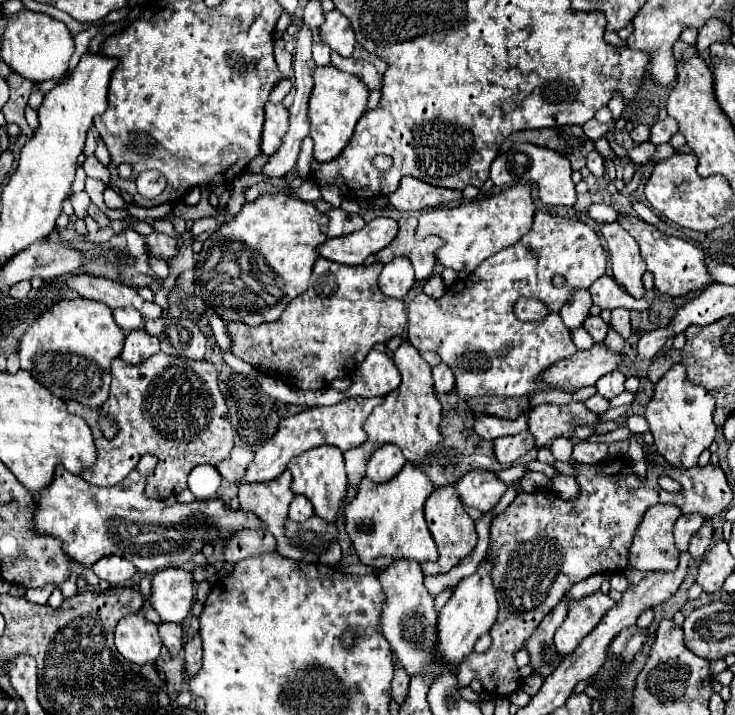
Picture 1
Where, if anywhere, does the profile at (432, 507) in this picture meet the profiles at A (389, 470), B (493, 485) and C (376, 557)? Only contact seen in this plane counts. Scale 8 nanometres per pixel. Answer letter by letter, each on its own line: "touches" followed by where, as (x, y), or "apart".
A: apart
B: touches (458, 496)
C: touches (430, 531)

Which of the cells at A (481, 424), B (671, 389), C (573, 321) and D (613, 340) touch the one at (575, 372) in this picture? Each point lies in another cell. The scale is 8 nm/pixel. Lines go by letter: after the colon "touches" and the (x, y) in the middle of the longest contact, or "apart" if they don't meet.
A: apart
B: apart
C: apart
D: touches (609, 349)

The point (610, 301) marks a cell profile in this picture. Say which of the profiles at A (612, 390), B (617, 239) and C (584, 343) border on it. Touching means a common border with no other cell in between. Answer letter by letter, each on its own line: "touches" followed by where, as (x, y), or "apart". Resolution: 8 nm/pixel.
A: apart
B: touches (626, 290)
C: apart

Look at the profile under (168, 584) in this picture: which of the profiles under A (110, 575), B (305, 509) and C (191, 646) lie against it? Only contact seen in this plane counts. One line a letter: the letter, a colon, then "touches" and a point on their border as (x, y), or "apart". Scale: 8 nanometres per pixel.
A: apart
B: apart
C: apart

